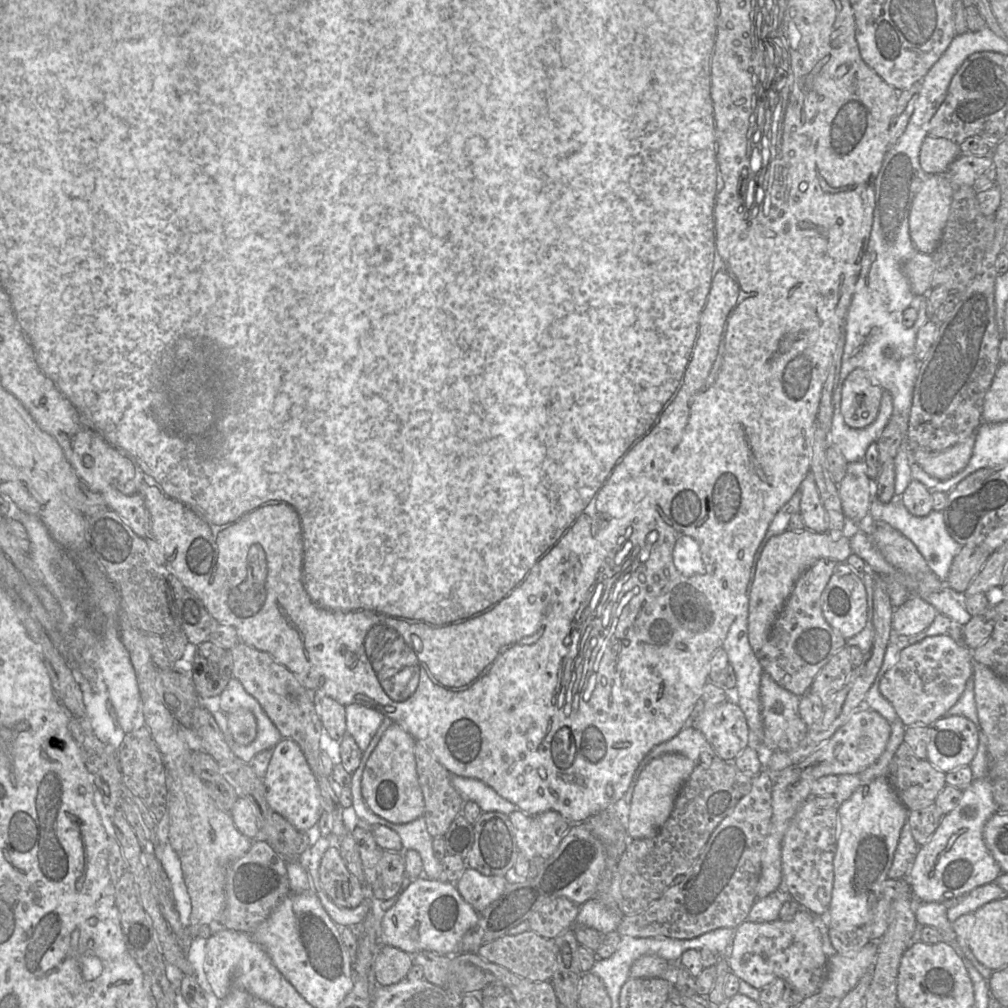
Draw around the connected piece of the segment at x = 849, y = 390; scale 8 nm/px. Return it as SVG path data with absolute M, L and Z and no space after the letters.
M856 368L843 382L840 410L845 423L851 428L865 428L876 419L883 389L869 373Z

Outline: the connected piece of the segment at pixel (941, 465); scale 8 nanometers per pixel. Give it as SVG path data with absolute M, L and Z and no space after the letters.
M973 433L965 440L940 452L922 448L913 449L912 460L918 463L930 476L946 480L967 466L972 456L975 440L976 435Z

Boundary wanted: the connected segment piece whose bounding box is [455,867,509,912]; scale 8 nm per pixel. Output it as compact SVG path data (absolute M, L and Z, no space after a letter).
M466 867L455 886L462 898L480 912L502 895L508 880L504 876L486 876Z

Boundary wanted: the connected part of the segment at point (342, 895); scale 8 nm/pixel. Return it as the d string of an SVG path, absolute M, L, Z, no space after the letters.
M332 845L325 851L319 878L325 893L340 907L355 908L367 897L367 886L348 870L337 846Z

